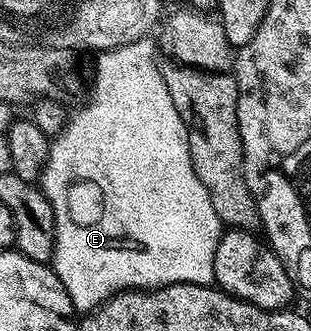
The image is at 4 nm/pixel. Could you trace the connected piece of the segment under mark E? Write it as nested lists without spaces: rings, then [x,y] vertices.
[[[144,39],[128,45],[119,45],[98,54],[99,62],[95,65],[95,94],[91,102],[72,116],[66,128],[54,138],[49,151],[47,166],[41,178],[43,194],[51,200],[55,209],[55,255],[53,268],[61,279],[63,290],[75,304],[80,314],[86,315],[99,308],[116,293],[128,291],[150,291],[162,285],[205,285],[210,286],[215,280],[213,271],[213,255],[217,255],[217,243],[221,236],[221,222],[217,211],[213,211],[213,203],[209,203],[209,191],[205,191],[205,183],[197,179],[197,171],[193,171],[193,163],[189,155],[189,139],[187,123],[181,119],[177,107],[167,90],[163,73],[157,60],[157,45],[154,40]]]

